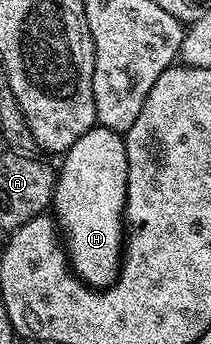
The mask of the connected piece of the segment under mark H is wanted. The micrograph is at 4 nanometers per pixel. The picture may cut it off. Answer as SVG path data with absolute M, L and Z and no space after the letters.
M100 127L88 129L64 153L60 161L61 169L59 165L52 208L57 209L57 213L55 212L56 220L63 226L63 233L67 238L67 256L72 272L76 273L86 285L94 289L104 289L112 285L117 279L117 274L121 272L123 218L127 179L129 178L129 152L125 149L124 136Z

